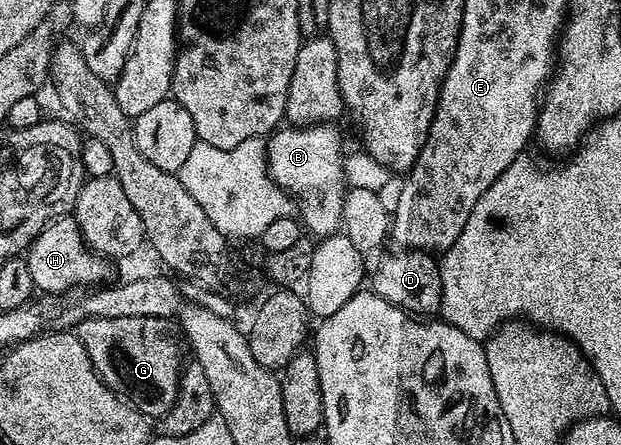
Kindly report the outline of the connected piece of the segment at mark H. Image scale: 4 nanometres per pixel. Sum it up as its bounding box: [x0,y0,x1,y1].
[25,216,112,293]

